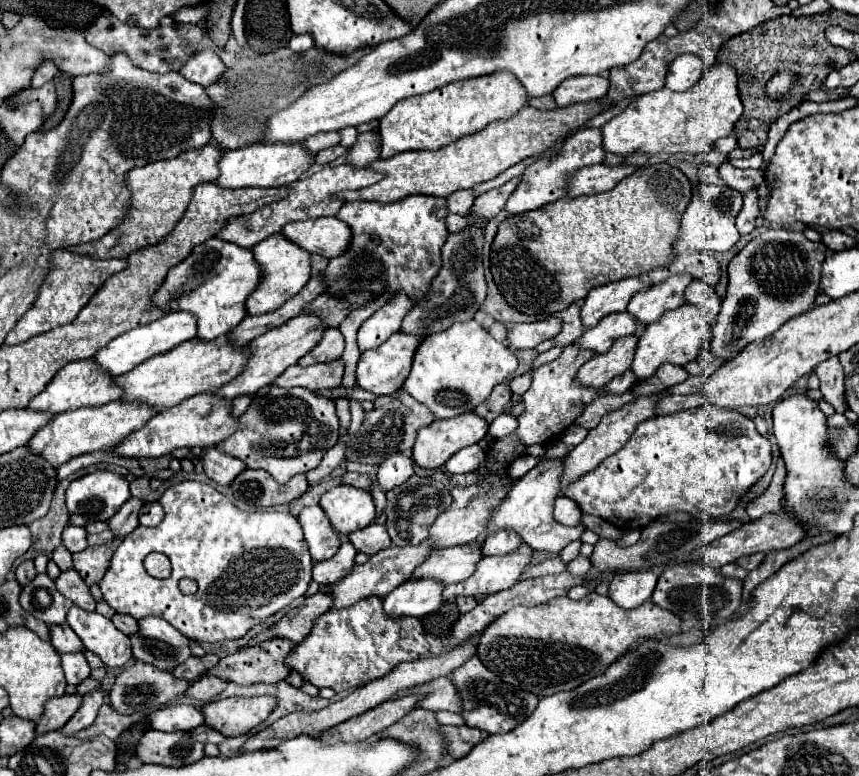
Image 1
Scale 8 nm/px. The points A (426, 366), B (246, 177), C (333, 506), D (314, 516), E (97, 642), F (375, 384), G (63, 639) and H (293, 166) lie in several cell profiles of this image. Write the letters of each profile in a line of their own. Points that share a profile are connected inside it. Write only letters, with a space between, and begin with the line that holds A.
A
B H
C
D
E
F
G

